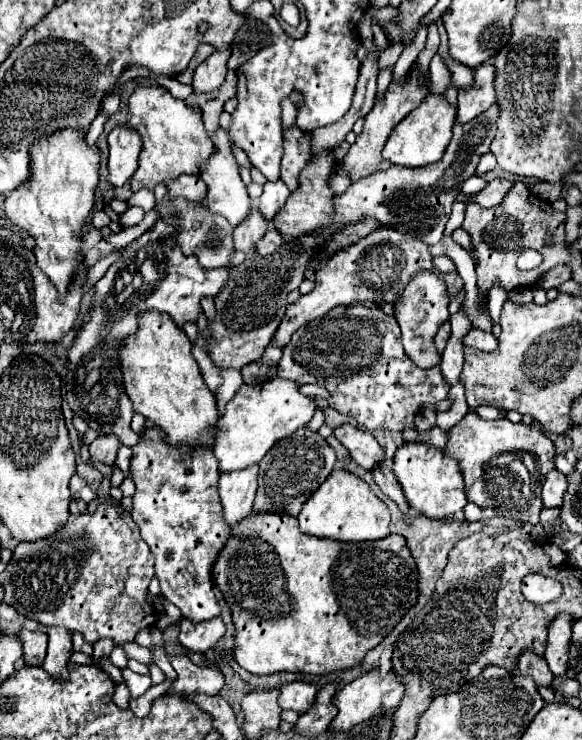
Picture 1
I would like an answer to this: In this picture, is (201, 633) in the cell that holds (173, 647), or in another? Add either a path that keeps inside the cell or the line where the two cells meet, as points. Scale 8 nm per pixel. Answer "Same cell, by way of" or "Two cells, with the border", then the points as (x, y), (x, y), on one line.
Two cells, with the border (180, 623), (181, 631), (179, 632), (179, 642), (189, 651)

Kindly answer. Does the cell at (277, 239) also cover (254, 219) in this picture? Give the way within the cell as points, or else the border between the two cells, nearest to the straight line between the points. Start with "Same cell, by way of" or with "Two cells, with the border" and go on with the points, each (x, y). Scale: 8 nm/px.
Two cells, with the border (258, 255), (258, 252), (256, 251), (256, 245), (260, 243), (261, 238), (263, 238), (265, 232), (269, 229), (269, 226), (271, 226)

